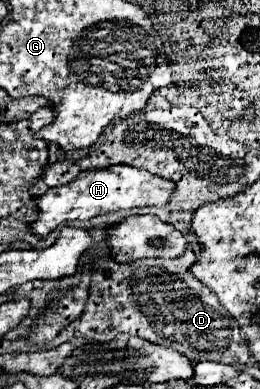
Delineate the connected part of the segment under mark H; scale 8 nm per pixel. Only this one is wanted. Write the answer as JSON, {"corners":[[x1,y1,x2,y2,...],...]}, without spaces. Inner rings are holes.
{"corners":[[114,165,108,169,88,169,80,173,72,183,52,187,44,195,36,197,38,219,30,227,34,235,46,237,64,221,76,221,76,219,86,221,110,211,122,211,122,209,144,207,144,205,166,207,174,191,176,191,176,183,172,183,170,179,160,179,158,175,152,175,144,169,136,169,128,165]]}

